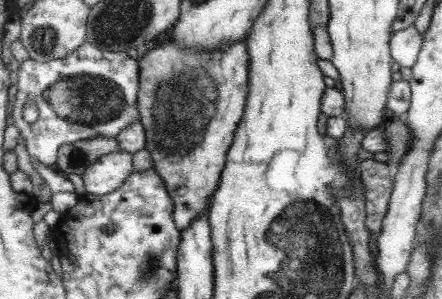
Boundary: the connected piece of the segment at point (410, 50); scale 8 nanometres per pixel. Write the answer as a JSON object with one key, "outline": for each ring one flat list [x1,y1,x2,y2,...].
{"outline":[[414,24,409,28,395,31,390,44,395,63,411,68,418,60,422,44,423,36,416,30]]}

